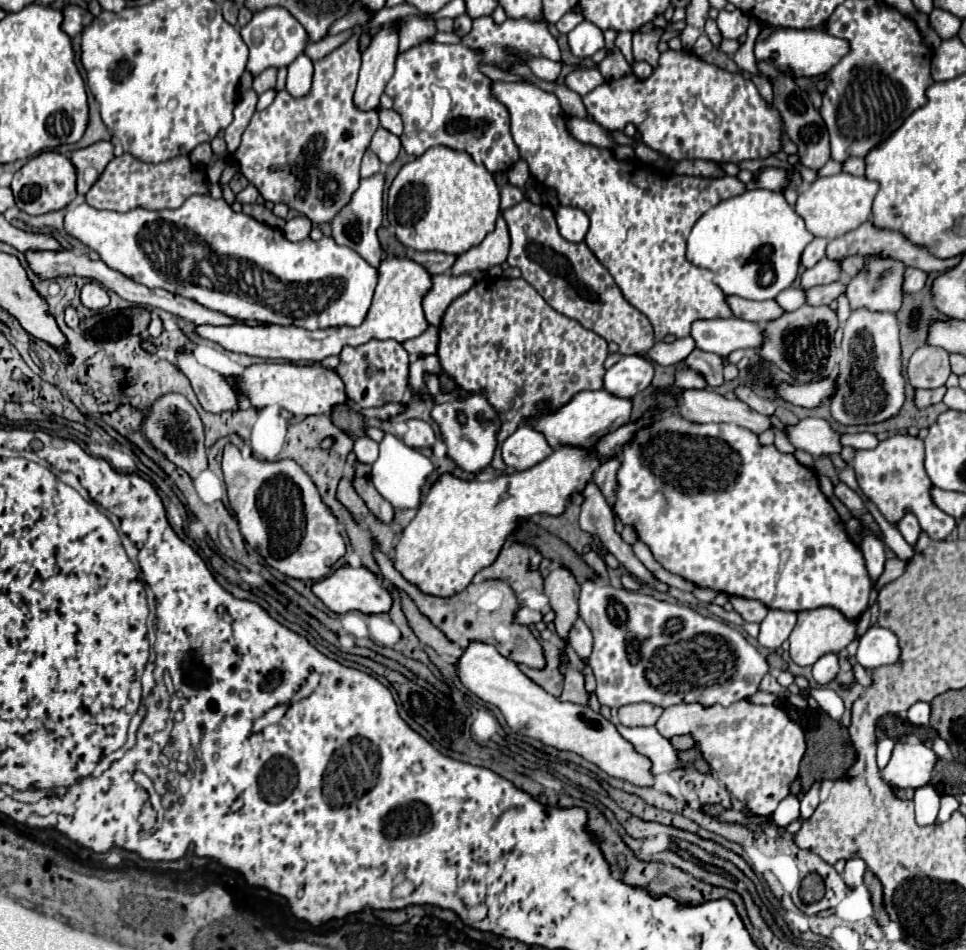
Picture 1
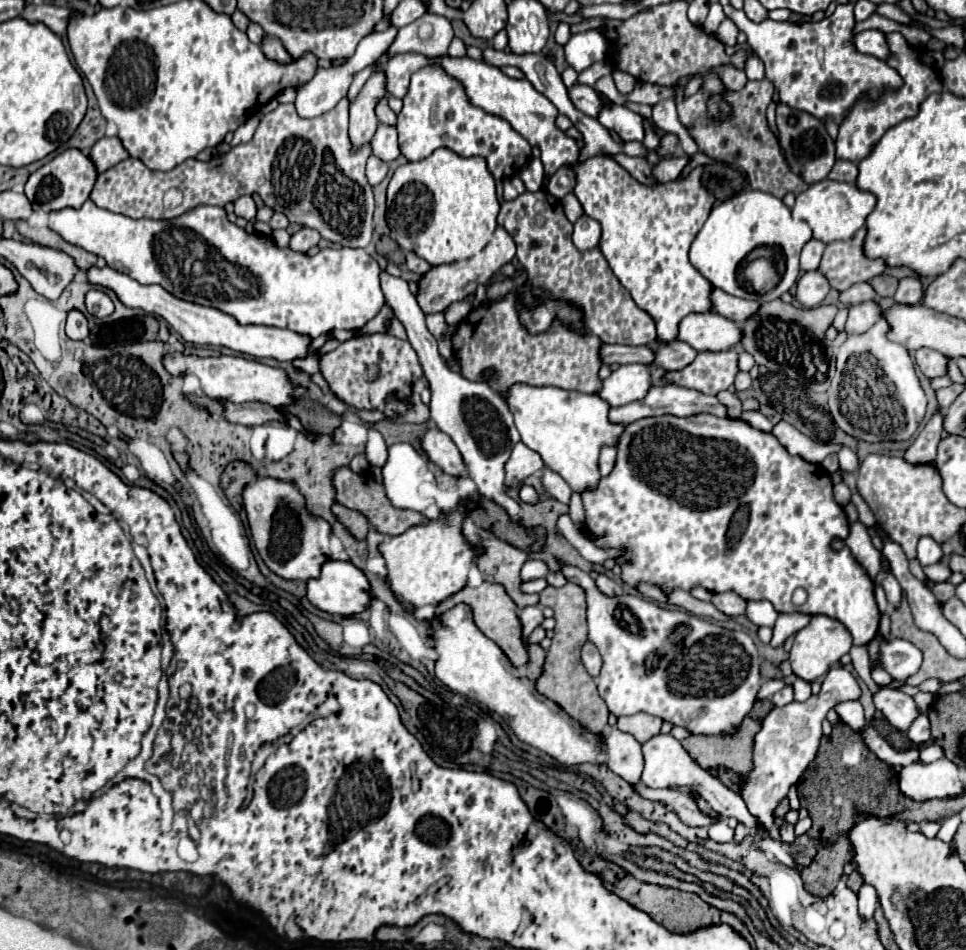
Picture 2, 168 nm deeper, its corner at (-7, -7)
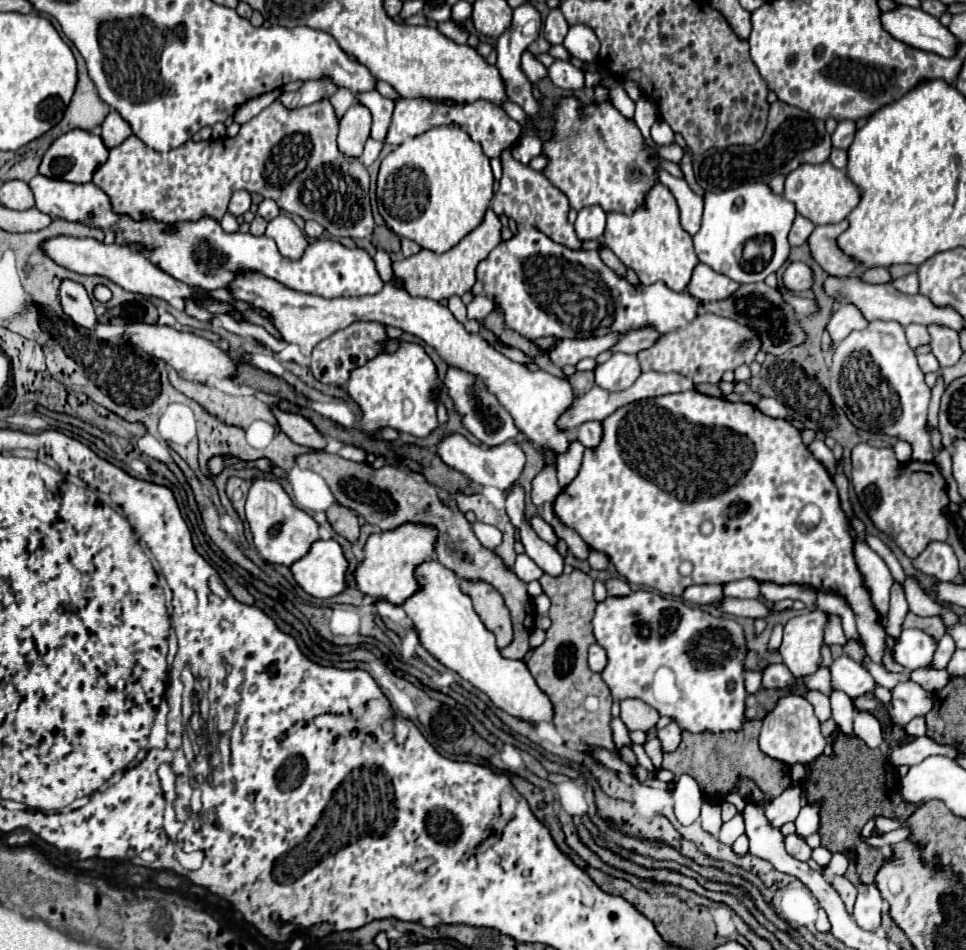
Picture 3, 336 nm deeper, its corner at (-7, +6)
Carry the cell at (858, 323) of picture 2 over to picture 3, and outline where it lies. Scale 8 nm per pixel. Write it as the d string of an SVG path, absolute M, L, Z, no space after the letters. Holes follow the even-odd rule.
M843 303L835 311L833 319L829 321L829 333L835 343L843 341L851 331L865 329L865 327L867 327L867 319L861 317L861 313L859 313L859 309L855 309L855 305L847 305L847 303Z

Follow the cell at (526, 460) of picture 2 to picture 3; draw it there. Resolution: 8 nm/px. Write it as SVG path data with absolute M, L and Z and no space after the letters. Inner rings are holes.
M451 433L445 435L439 445L437 445L437 455L453 469L461 471L463 475L467 475L473 483L477 485L493 485L501 491L511 489L511 485L519 479L523 467L525 467L525 453L523 449L519 449L519 445L515 441L507 441L503 445L497 445L493 449L485 449L481 445L473 445L471 441L467 441L461 433Z

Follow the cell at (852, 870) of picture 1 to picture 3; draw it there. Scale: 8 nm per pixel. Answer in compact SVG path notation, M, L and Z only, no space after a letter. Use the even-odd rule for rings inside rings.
M861 885L859 895L853 909L853 919L861 929L873 929L881 923L881 911L883 911L883 899L875 885Z

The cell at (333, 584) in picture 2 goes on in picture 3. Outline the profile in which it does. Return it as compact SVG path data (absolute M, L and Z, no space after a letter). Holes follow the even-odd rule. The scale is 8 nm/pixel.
M335 539L315 541L305 557L293 563L295 581L313 597L333 597L345 591L349 561Z

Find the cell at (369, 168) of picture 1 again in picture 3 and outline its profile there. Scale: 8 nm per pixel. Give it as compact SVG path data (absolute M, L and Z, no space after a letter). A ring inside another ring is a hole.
M369 139L367 145L365 145L365 151L363 151L363 155L361 155L361 163L363 163L365 167L369 167L369 165L379 157L381 149L383 149L383 143L381 143L381 141Z

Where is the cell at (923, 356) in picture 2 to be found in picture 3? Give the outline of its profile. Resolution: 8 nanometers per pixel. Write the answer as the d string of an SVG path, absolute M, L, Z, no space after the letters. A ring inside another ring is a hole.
M909 325L905 329L905 333L907 333L907 341L909 341L911 349L917 349L917 347L927 345L931 341L929 333L927 333L927 327L923 327L923 325Z

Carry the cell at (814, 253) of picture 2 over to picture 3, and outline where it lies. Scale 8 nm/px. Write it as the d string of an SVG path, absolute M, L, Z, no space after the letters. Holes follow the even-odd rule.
M797 215L795 223L793 223L793 229L791 229L791 233L789 233L789 243L791 243L793 247L799 247L799 245L807 243L807 237L811 235L811 229L815 229L815 225L813 225L811 221L807 221L805 217Z

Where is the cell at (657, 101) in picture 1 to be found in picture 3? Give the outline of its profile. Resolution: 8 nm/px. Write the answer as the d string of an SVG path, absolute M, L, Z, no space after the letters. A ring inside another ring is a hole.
M555 61L549 67L549 77L559 89L565 89L565 91L585 89L585 73L567 61Z

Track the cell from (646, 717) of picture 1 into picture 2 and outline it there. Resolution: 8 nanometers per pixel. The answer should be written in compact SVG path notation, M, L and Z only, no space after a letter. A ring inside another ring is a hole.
M633 714L633 716L621 716L617 722L617 728L635 736L637 742L647 742L655 734L659 734L663 720L649 716L649 714Z

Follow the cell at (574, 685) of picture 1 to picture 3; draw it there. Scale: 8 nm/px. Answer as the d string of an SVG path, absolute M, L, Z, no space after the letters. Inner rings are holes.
M575 569L569 575L561 577L551 577L543 575L539 579L543 593L551 599L551 627L547 629L547 639L543 645L533 649L533 655L527 661L527 667L531 675L535 677L537 685L549 695L549 699L555 705L555 727L559 735L565 741L571 741L575 745L595 745L595 747L605 747L609 751L615 751L613 739L611 739L611 693L607 685L603 683L599 673L593 673L587 665L587 647L595 643L593 631L591 631L591 619L595 611L595 597L593 597L593 579L579 569ZM587 577L587 607L581 597L581 589L585 585ZM595 695L599 699L599 709L597 711L587 711L585 697Z

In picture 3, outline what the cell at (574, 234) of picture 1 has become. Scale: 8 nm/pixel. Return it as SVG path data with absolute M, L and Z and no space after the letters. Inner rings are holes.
M589 205L587 209L581 209L575 221L575 233L579 239L589 241L601 237L605 231L605 211L599 209L599 205Z

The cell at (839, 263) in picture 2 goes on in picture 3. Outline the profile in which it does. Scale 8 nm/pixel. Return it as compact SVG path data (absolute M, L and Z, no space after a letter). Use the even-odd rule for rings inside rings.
M849 221L837 225L821 225L809 237L809 247L813 259L833 277L849 277L859 265L853 257L845 255L837 245L837 237L847 229Z

